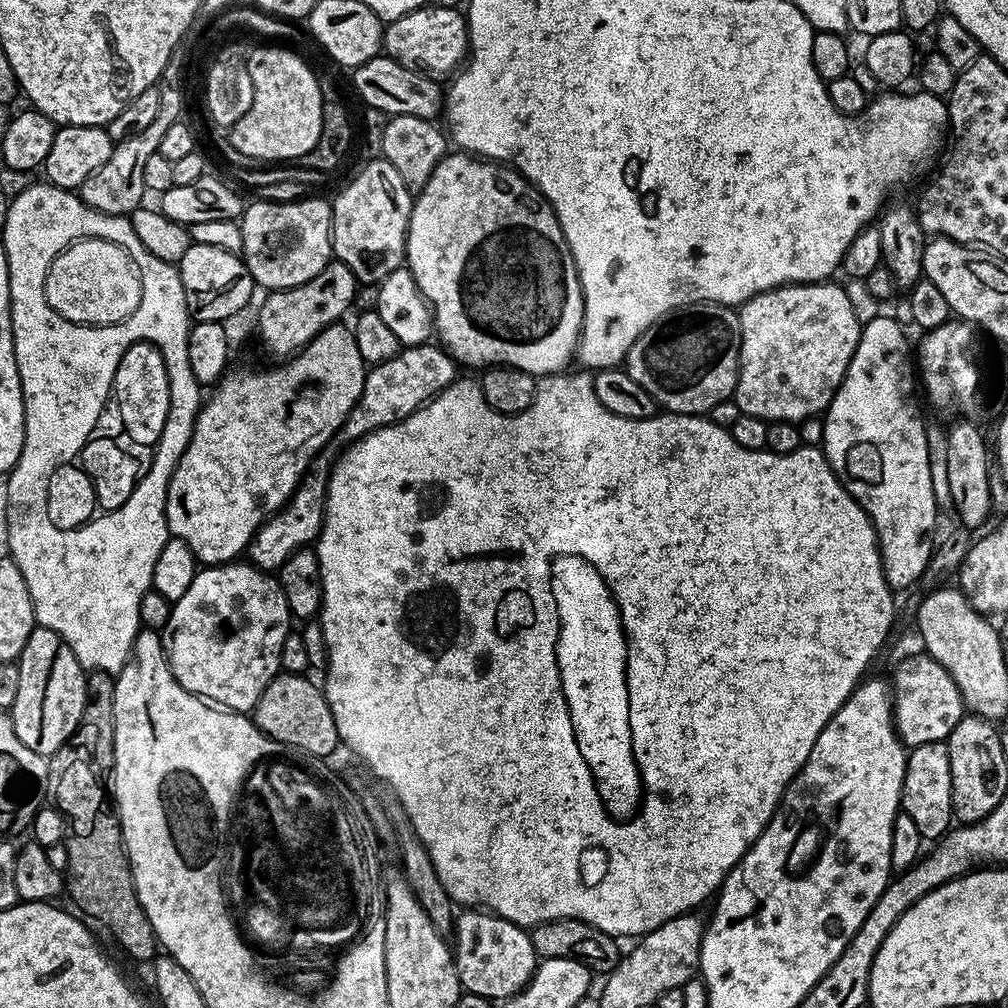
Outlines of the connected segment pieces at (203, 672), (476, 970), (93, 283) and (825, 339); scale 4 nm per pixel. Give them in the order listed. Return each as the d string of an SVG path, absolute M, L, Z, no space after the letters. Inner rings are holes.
M229 562L226 564L217 564L215 566L204 566L199 569L194 578L194 582L190 582L190 590L186 590L186 594L182 594L182 598L178 598L171 605L172 613L168 616L168 625L162 628L164 637L164 651L168 654L168 665L174 674L174 678L182 685L187 692L193 692L213 705L219 706L225 710L233 712L251 713L256 707L258 698L262 694L262 690L266 690L266 686L281 671L280 655L282 654L282 642L288 637L290 631L290 613L288 611L288 603L282 594L279 583L269 573L261 572L259 568L251 563Z
M460 910L454 916L454 955L460 987L493 1002L509 1000L532 981L538 957L531 935L520 925L487 910Z
M82 239L60 252L44 279L50 308L75 324L116 324L137 309L141 301L141 278L120 245L104 239Z
M817 282L814 284L786 284L783 288L771 288L768 292L760 292L756 296L751 296L746 303L739 305L738 315L740 317L740 373L736 379L736 390L734 399L739 406L741 413L754 418L762 418L766 421L790 420L799 422L809 420L812 416L820 416L827 413L828 407L832 405L832 400L839 390L840 384L844 380L846 370L852 361L854 350L860 341L861 321L856 321L856 308L852 305L852 300L848 297L848 292L844 288L839 288L833 282Z

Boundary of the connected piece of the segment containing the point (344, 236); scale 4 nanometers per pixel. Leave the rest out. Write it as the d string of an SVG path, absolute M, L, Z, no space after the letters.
M375 158L344 189L332 205L332 251L356 276L361 285L379 285L406 260L408 223L413 193L402 182L398 170L382 158Z

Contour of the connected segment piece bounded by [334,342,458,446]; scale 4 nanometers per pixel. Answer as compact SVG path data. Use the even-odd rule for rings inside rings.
M439 343L401 347L397 356L381 364L373 364L365 371L362 394L336 431L335 443L347 446L361 440L368 432L384 428L388 424L399 424L427 404L443 388L452 385L458 378L456 371L456 361Z

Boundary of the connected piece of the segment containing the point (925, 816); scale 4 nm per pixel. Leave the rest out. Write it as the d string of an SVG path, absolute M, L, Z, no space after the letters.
M926 742L908 752L906 774L900 791L900 806L903 812L913 820L914 826L918 826L918 834L922 834L925 841L936 842L941 836L948 835L953 827L954 817L952 814L952 787L950 786L950 754L947 743Z

